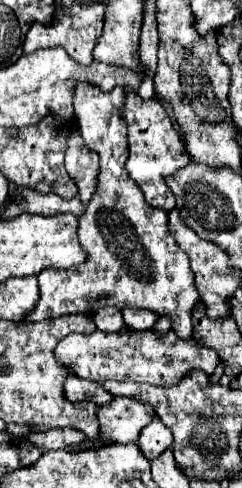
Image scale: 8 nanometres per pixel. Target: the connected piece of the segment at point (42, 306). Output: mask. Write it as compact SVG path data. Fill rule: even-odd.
M78 84L76 96L74 96L74 108L76 108L76 122L78 130L84 138L84 144L100 156L100 176L98 176L98 190L94 192L92 200L86 206L86 212L78 218L78 236L82 248L88 252L88 260L80 266L66 268L66 270L54 270L46 268L38 274L38 288L40 288L40 300L30 312L30 322L40 322L46 318L58 318L64 314L90 314L104 306L134 306L134 308L146 308L156 312L158 316L170 316L172 330L178 338L190 340L194 326L192 326L192 312L200 300L196 286L194 286L194 274L190 270L188 256L178 248L176 240L172 238L168 230L168 212L154 208L146 204L140 188L130 180L124 162L126 162L126 122L122 120L122 104L124 104L124 88L114 88L112 92L100 92L98 88L90 84Z

